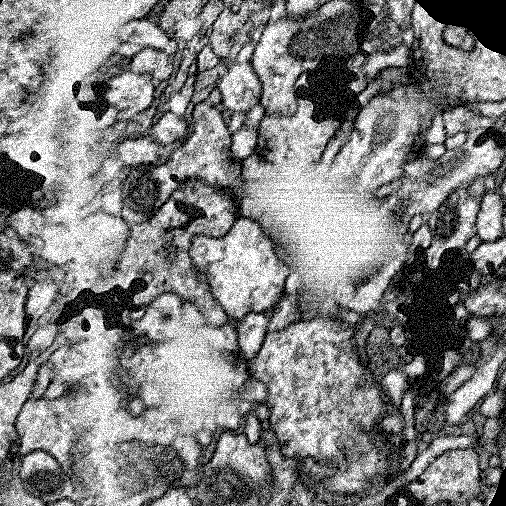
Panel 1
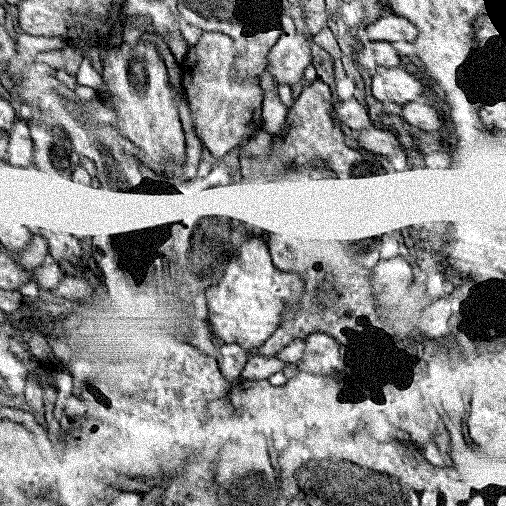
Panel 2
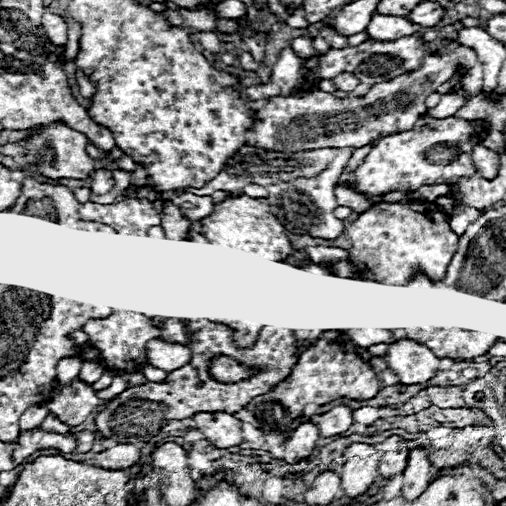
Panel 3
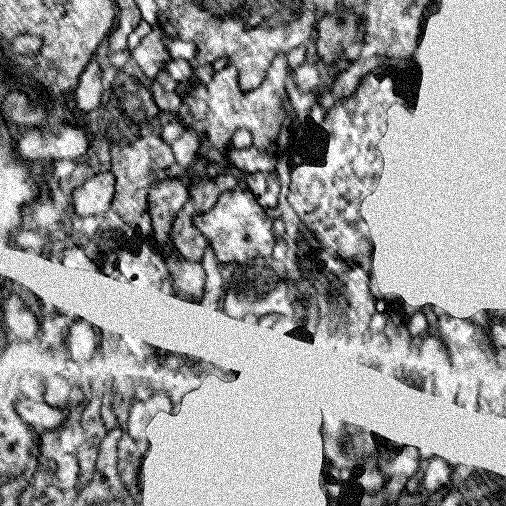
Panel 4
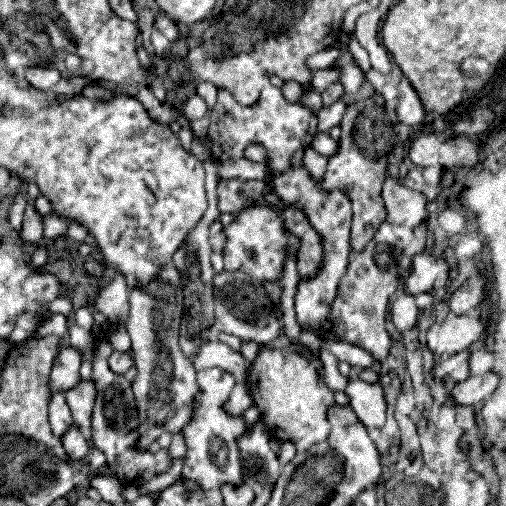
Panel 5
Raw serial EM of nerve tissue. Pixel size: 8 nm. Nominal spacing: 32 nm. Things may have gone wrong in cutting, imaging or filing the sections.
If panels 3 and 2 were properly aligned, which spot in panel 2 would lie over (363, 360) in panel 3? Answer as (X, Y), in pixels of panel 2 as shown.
(297, 104)

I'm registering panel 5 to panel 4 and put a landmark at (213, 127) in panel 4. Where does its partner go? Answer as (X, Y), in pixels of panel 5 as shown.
(283, 143)

